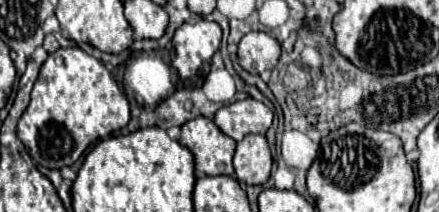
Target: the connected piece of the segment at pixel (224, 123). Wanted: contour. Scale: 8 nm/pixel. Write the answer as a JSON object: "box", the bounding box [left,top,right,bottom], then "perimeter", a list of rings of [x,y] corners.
{"box":[215,97,273,141],"perimeter":[[[247,97],[243,101],[235,101],[229,105],[223,105],[215,117],[215,125],[235,141],[241,141],[249,133],[265,135],[271,127],[273,113],[257,99]]]}

